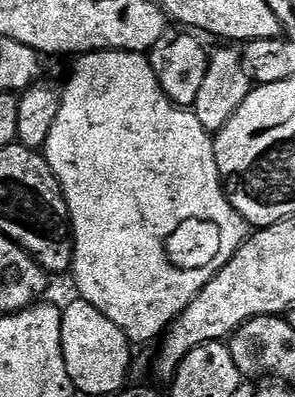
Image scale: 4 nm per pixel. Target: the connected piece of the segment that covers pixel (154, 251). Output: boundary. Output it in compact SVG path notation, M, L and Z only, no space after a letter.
M97 50L95 54L84 54L77 59L74 75L61 91L60 112L56 116L56 124L52 124L52 132L48 132L48 140L44 147L46 163L58 177L62 186L62 195L66 198L70 213L70 226L74 229L74 286L79 290L81 301L92 304L124 336L131 344L150 342L161 339L178 317L186 311L188 304L202 291L204 284L212 280L232 260L232 256L248 237L248 223L234 211L234 205L227 198L222 185L222 177L214 155L214 138L211 131L205 130L193 109L177 106L160 88L156 72L152 68L149 57L145 53L133 54L127 50Z

